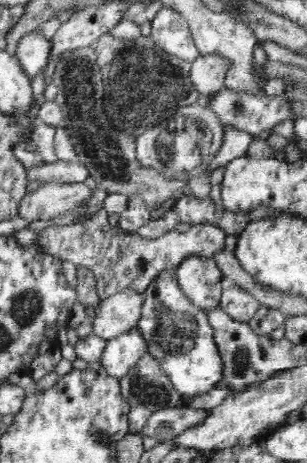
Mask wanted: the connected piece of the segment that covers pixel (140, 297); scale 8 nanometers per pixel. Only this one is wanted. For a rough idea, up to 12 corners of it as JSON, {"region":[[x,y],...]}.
{"region":[[131,288],[98,304],[92,333],[107,341],[138,325],[146,299]]}

